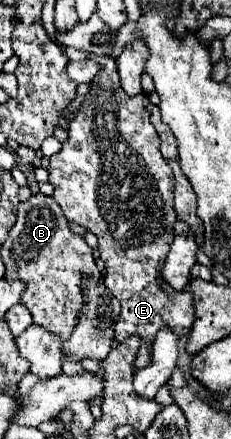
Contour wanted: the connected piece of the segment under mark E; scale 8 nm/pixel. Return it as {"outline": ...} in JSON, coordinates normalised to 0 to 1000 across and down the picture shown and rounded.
{"outline":[[[377,125],[437,144],[429,171],[394,185],[394,203],[368,216],[342,257],[299,280],[299,317],[273,326],[273,339],[212,358],[212,417],[238,440],[229,453],[255,462],[273,490],[299,503],[359,513],[377,526],[420,535],[420,563],[437,590],[455,595],[455,649],[524,686],[524,722],[498,740],[498,772],[532,781],[550,768],[610,768],[610,790],[593,800],[584,841],[619,841],[654,827],[654,790],[688,749],[723,745],[766,768],[827,754],[844,704],[827,699],[827,672],[810,663],[758,663],[688,636],[688,608],[723,585],[723,563],[740,558],[749,513],[766,503],[749,476],[749,408],[740,380],[688,344],[688,308],[645,276],[645,226],[628,212],[550,221],[506,166],[506,144],[455,125]]]}

